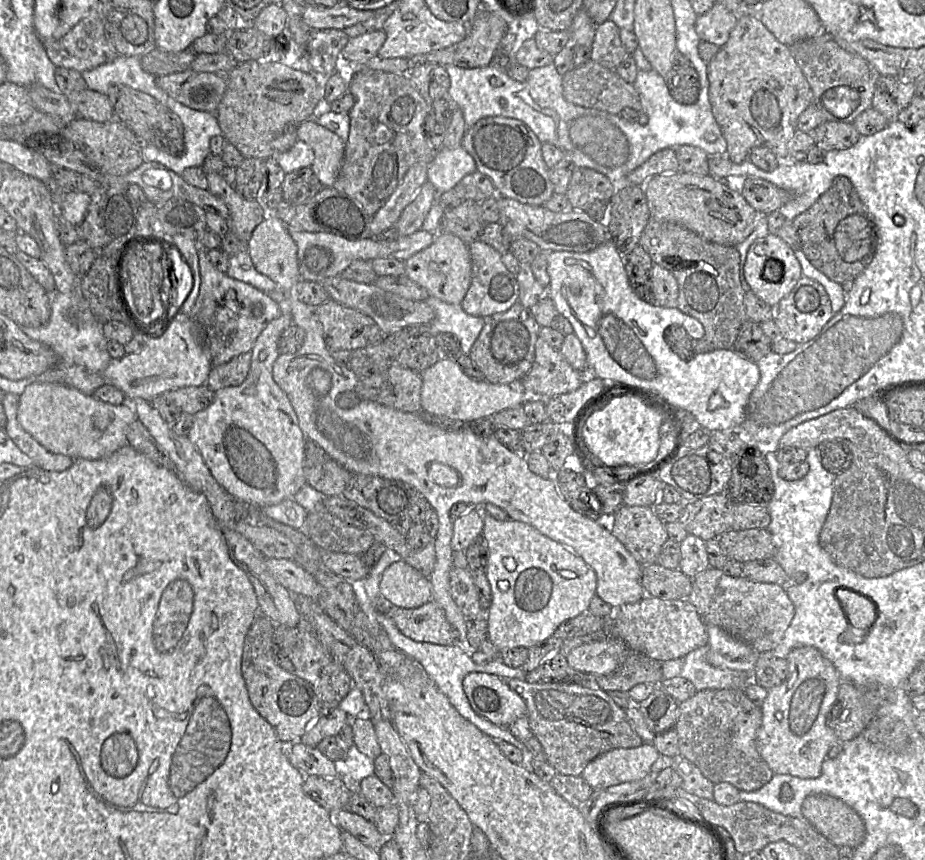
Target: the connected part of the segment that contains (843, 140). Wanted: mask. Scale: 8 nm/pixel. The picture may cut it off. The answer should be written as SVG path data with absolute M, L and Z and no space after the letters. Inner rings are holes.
M823 121L812 134L814 144L824 152L848 149L861 137L853 123L835 121Z

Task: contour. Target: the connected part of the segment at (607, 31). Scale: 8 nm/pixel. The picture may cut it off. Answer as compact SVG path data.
M611 20L596 26L591 60L608 68L616 69L628 55L620 39L620 28Z

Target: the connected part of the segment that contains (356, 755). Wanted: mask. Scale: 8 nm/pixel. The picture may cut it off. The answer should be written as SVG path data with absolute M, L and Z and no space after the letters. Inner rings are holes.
M352 745L343 759L334 761L337 776L352 790L357 791L360 782L374 774L374 760Z

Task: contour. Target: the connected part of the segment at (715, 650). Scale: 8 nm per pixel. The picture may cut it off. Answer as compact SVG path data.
M707 625L709 651L707 662L718 668L752 673L760 652L751 646L736 640L715 625Z

